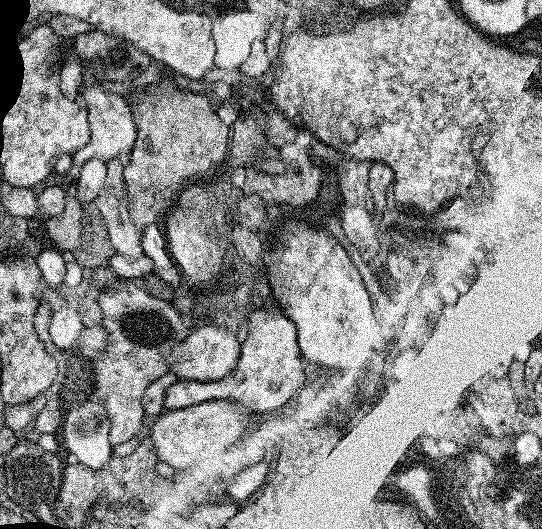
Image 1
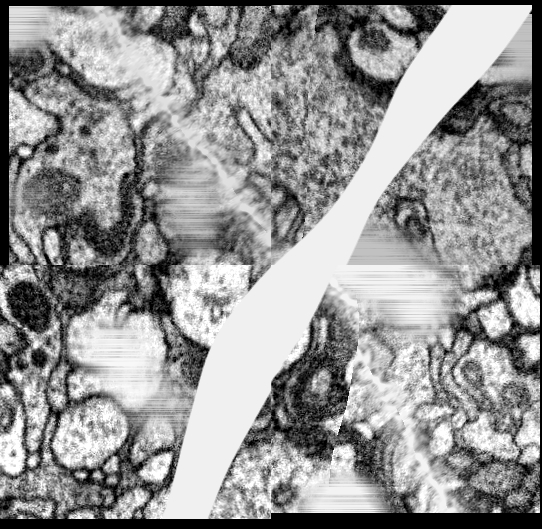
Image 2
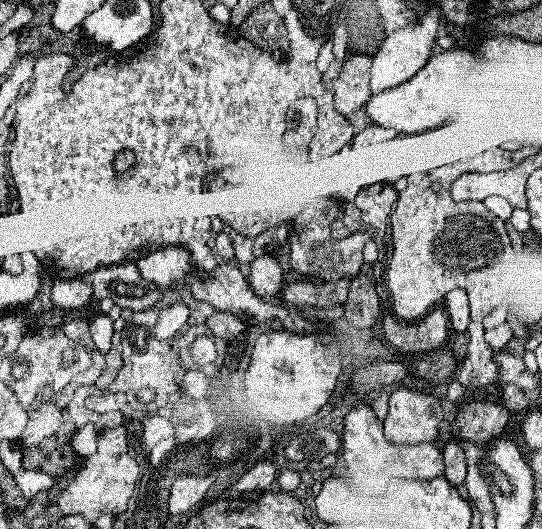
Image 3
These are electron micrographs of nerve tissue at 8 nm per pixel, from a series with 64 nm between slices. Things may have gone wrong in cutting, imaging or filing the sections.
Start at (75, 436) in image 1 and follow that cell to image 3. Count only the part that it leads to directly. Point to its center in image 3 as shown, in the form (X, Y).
(505, 471)

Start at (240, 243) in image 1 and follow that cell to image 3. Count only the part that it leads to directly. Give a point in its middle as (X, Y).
(362, 307)

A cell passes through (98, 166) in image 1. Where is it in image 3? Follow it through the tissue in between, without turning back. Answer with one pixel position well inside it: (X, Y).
(520, 218)

